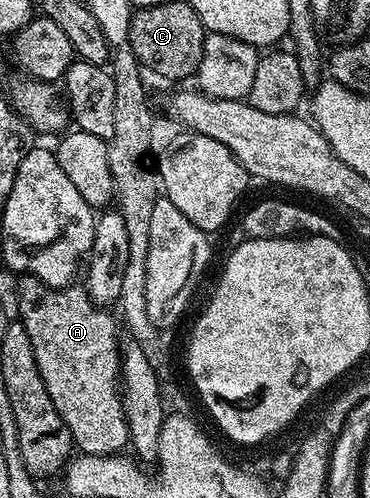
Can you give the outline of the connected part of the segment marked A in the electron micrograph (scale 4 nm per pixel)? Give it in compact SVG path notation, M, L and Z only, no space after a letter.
M21 275L17 280L20 280L16 284L16 308L20 311L18 322L22 326L26 326L26 334L30 334L30 343L34 345L34 362L38 362L38 374L42 374L42 382L46 382L46 394L50 394L50 402L54 402L54 410L58 410L58 414L62 418L66 430L70 430L73 445L86 456L115 456L123 453L129 447L130 437L120 386L120 353L118 351L118 340L116 344L117 317L112 317L108 313L111 311L107 307L96 305L89 298L87 291L83 287L76 288L77 286L69 286L66 288L51 288L42 283L38 278L26 275Z

